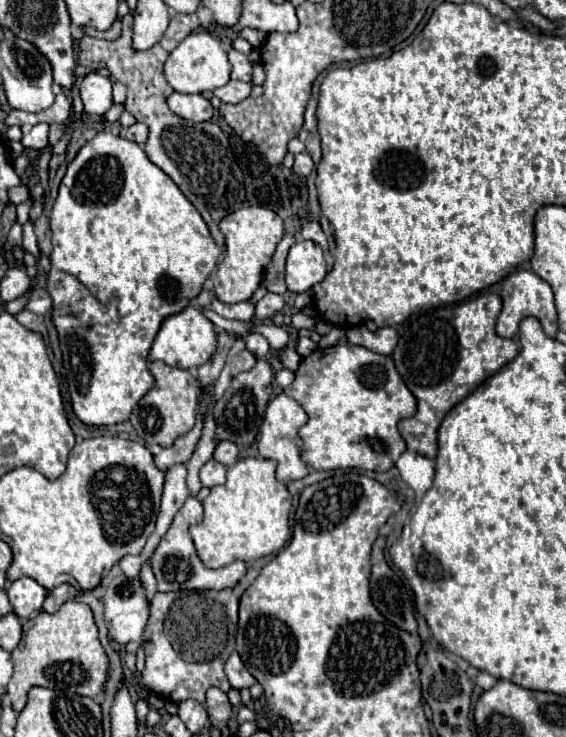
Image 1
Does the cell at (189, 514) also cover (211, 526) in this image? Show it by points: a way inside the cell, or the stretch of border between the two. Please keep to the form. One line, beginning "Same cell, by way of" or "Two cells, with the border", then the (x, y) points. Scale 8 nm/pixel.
Two cells, with the border (202, 501), (204, 508), (203, 521), (191, 526), (189, 532), (195, 543), (197, 554), (199, 554), (199, 558), (203, 560), (205, 565)

